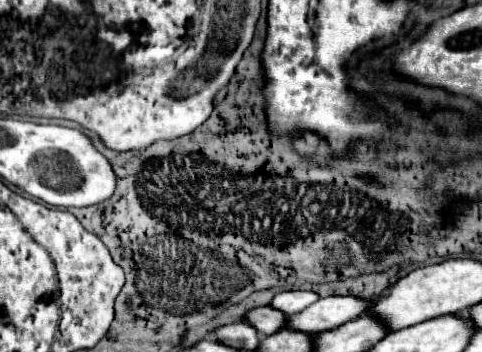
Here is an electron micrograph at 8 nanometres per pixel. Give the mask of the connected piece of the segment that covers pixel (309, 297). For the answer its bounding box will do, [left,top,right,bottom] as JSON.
[270,291,318,315]

